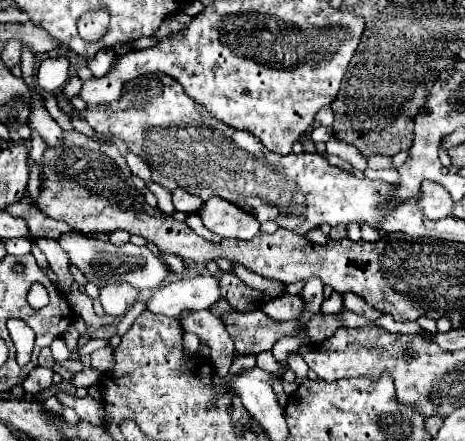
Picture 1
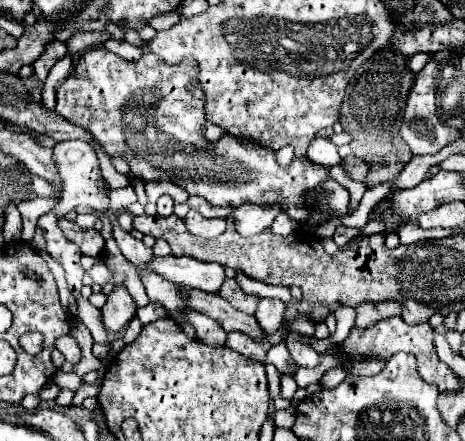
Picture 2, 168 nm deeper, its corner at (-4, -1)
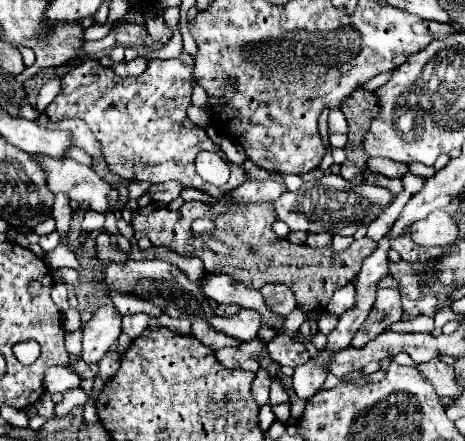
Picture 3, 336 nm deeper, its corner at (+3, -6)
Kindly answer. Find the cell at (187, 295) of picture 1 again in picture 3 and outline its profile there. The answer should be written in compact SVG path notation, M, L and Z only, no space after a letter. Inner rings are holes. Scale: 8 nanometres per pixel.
M133 314L133 316L123 316L123 332L129 334L129 338L137 338L147 326L149 326L149 316L147 314Z

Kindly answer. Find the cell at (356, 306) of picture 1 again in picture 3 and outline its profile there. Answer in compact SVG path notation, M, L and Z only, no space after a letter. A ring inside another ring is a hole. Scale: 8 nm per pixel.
M385 288L377 292L377 300L373 304L373 312L369 312L369 320L361 326L361 332L353 338L353 346L361 348L377 334L389 328L389 324L401 320L401 300L395 288Z

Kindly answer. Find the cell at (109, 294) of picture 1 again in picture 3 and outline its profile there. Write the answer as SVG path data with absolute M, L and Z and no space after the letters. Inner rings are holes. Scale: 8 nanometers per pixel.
M113 304L101 306L93 318L83 326L83 360L95 364L119 338L121 314Z

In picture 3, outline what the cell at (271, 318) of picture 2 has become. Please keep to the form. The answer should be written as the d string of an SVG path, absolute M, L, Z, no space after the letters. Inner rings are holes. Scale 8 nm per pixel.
M241 310L237 316L233 318L221 318L215 316L213 320L209 320L209 324L221 332L225 332L227 336L233 336L241 342L251 342L253 338L257 338L259 328L261 328L261 316L257 316L257 312L253 310Z

